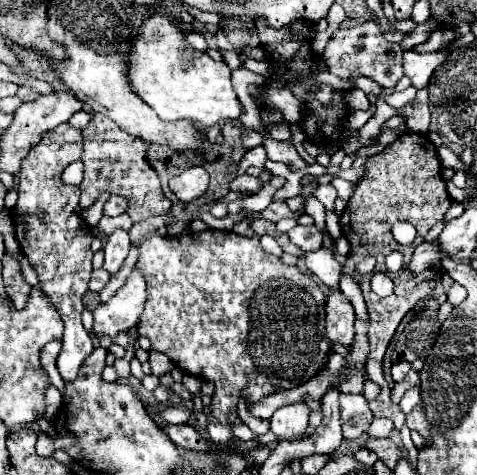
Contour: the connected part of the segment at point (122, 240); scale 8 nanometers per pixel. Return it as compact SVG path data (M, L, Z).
M114 230L108 240L106 240L106 246L104 246L104 252L106 252L106 260L104 260L104 268L110 272L110 274L116 274L118 268L122 266L124 258L128 256L128 250L130 250L130 236L126 230Z

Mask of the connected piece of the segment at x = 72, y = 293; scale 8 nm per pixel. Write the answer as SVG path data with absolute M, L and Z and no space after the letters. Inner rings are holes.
M68 122L46 132L42 136L42 142L34 146L30 154L22 160L22 168L18 174L20 198L12 208L14 230L22 246L22 252L34 266L42 290L50 296L52 304L64 320L64 338L62 352L58 356L58 370L66 382L76 380L82 362L94 350L92 336L80 320L80 314L84 310L82 296L88 292L88 280L92 274L90 242L94 234L92 230L88 230L88 224L74 214L80 200L80 188L60 184L60 174L64 172L64 168L80 160L82 142L82 130L70 126Z

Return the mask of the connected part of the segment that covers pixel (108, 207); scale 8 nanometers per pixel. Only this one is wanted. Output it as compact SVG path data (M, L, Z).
M112 194L108 198L108 202L104 204L104 216L120 216L126 212L126 206L128 206L128 202L124 198Z

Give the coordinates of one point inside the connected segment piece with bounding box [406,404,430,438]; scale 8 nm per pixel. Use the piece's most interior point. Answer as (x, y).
(416, 420)

